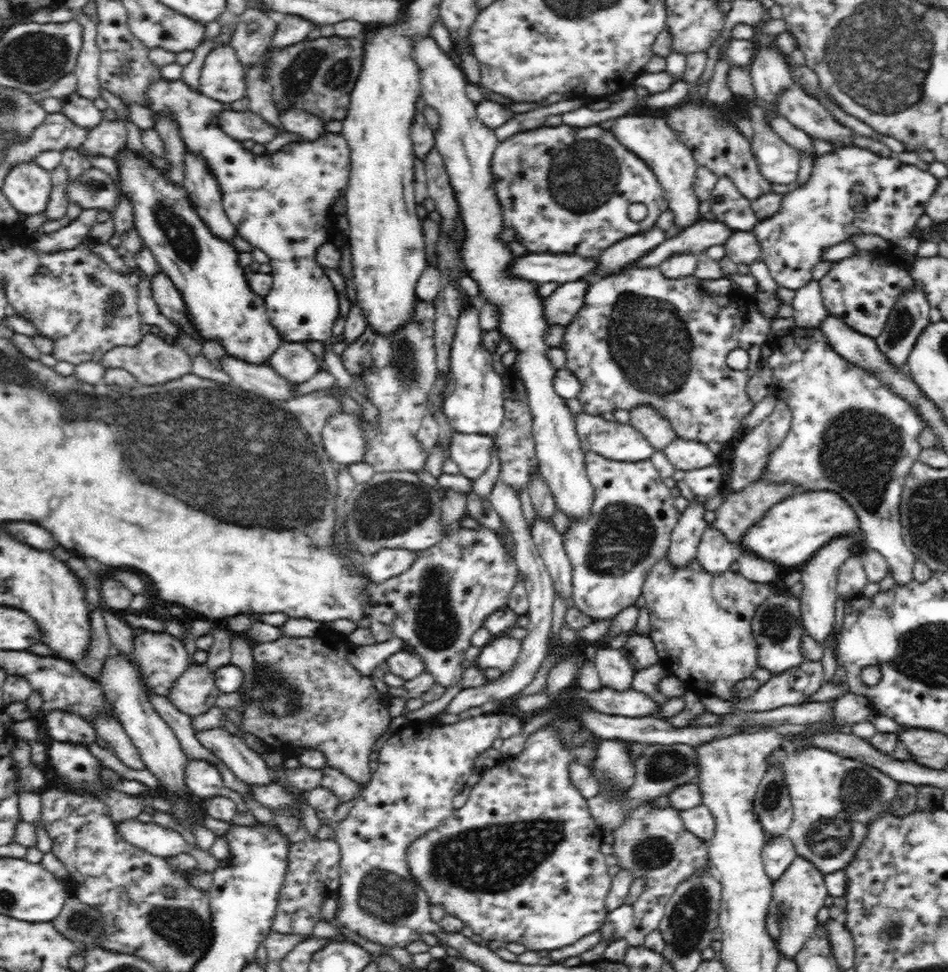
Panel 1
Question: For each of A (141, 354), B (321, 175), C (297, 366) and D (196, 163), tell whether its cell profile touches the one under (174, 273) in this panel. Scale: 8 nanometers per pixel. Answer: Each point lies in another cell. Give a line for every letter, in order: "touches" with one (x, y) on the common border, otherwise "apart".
A: apart
B: touches (270, 321)
C: touches (273, 351)
D: touches (200, 216)

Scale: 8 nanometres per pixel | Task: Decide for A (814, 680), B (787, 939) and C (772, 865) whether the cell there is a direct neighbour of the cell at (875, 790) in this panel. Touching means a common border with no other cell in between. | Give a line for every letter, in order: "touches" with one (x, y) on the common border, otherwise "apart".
A: apart
B: touches (812, 863)
C: touches (792, 844)

